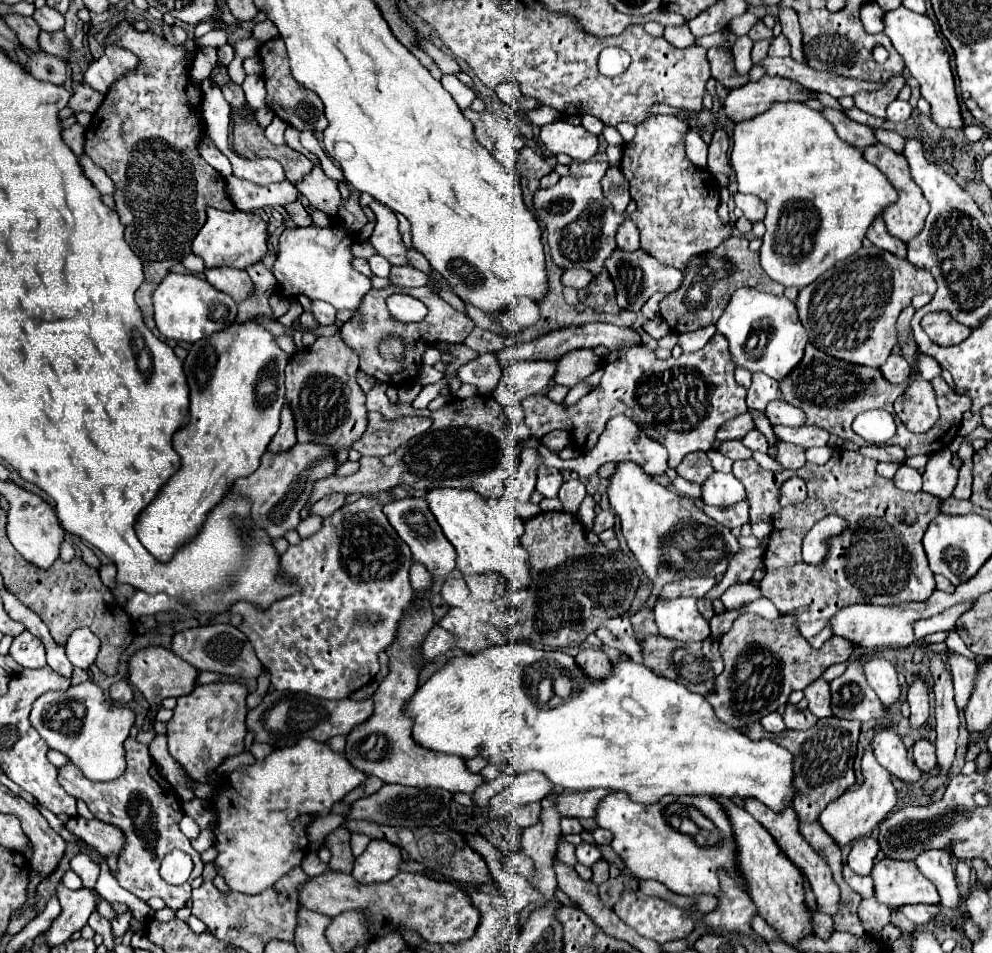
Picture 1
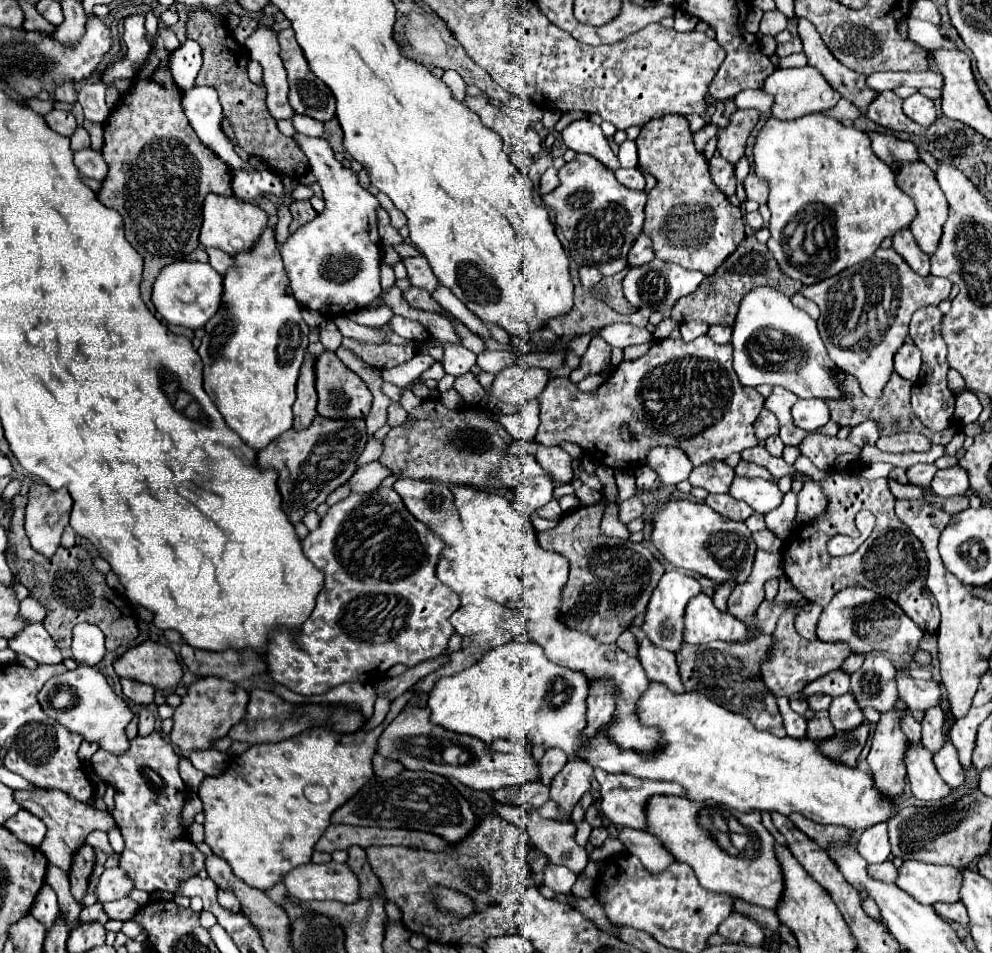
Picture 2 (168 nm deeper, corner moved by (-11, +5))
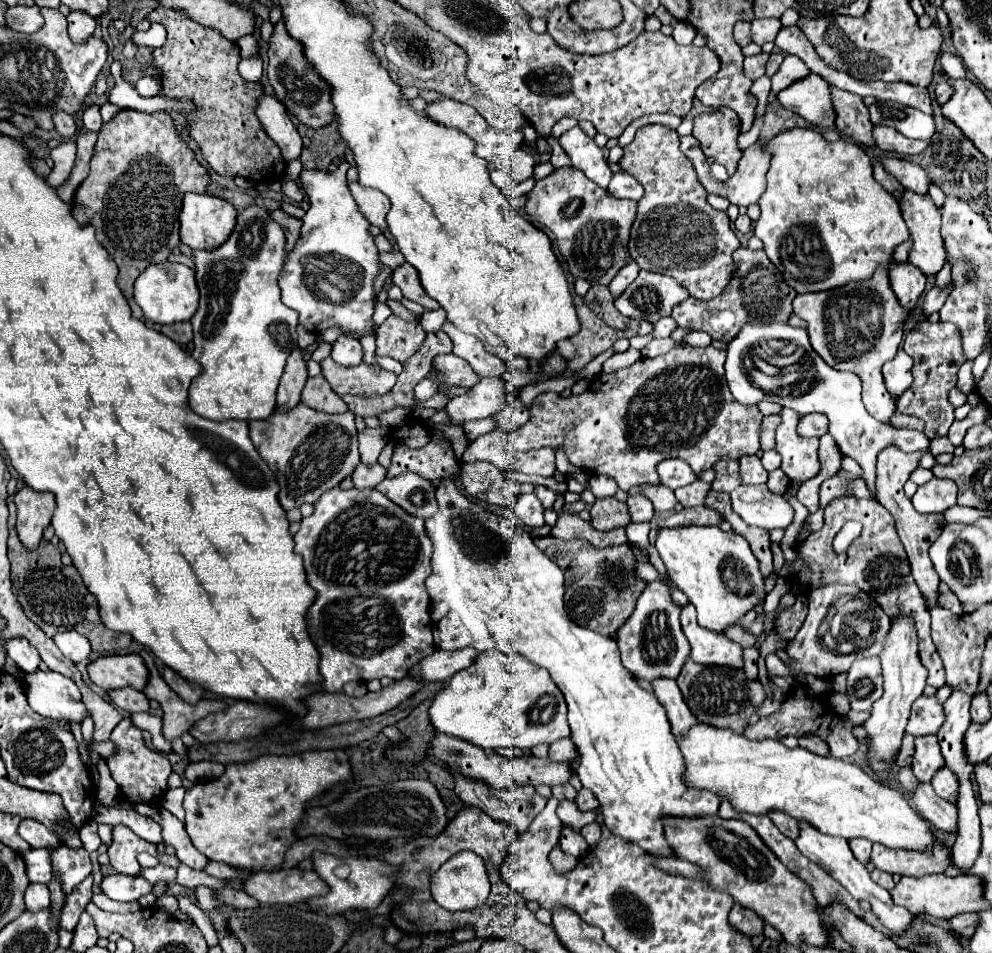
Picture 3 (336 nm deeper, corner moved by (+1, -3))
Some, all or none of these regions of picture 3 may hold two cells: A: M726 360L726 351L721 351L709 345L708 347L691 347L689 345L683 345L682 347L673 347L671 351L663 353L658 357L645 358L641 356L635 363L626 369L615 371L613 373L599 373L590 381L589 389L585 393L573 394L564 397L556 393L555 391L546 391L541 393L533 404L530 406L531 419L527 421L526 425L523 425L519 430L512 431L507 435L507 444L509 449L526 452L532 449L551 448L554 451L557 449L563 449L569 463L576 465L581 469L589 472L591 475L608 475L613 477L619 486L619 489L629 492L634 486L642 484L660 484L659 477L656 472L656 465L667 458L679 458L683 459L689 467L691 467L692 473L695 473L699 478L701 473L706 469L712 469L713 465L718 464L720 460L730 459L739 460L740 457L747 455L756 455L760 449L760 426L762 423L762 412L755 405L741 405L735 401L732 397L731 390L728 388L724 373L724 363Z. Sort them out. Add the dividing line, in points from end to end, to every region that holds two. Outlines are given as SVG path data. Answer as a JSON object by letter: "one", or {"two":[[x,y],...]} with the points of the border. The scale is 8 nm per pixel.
{"A":"one"}

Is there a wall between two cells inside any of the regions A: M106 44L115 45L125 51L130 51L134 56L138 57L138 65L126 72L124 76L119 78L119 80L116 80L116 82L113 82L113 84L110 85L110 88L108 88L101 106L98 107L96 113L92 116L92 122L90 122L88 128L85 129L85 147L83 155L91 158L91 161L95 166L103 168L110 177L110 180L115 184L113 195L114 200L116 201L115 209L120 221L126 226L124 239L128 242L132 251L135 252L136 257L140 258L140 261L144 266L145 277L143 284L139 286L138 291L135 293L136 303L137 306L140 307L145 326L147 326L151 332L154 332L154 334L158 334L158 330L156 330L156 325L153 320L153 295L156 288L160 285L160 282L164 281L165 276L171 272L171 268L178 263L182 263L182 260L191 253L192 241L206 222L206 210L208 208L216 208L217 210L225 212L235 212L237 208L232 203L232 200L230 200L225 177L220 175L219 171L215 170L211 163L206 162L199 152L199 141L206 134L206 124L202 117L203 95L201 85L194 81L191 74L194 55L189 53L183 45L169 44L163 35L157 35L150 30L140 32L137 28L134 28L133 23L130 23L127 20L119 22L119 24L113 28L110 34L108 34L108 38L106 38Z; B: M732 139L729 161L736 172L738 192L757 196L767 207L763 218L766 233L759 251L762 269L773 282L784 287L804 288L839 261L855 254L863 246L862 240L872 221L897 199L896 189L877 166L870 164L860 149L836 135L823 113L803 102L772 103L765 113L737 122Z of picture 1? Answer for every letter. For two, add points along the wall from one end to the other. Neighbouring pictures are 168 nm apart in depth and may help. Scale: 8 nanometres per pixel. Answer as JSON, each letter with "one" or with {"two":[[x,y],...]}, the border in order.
{"A":"one","B":"one"}

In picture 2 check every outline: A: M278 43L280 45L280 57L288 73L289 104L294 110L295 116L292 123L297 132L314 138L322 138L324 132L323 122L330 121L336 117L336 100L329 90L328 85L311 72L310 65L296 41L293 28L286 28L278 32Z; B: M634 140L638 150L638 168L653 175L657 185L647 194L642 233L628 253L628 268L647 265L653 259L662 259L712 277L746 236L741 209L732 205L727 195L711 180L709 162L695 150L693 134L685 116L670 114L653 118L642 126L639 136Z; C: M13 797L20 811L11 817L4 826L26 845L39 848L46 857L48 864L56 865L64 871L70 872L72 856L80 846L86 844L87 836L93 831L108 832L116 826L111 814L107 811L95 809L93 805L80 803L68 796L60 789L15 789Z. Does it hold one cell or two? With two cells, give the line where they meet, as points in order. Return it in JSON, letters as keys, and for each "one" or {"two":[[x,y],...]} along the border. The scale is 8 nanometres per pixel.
{"A":{"two":[[296,114],[312,116],[322,122]]},"B":{"two":[[642,233],[650,239],[652,251],[656,258]]},"C":{"two":[[20,809],[23,808],[32,812],[45,826],[44,837],[39,847]]}}

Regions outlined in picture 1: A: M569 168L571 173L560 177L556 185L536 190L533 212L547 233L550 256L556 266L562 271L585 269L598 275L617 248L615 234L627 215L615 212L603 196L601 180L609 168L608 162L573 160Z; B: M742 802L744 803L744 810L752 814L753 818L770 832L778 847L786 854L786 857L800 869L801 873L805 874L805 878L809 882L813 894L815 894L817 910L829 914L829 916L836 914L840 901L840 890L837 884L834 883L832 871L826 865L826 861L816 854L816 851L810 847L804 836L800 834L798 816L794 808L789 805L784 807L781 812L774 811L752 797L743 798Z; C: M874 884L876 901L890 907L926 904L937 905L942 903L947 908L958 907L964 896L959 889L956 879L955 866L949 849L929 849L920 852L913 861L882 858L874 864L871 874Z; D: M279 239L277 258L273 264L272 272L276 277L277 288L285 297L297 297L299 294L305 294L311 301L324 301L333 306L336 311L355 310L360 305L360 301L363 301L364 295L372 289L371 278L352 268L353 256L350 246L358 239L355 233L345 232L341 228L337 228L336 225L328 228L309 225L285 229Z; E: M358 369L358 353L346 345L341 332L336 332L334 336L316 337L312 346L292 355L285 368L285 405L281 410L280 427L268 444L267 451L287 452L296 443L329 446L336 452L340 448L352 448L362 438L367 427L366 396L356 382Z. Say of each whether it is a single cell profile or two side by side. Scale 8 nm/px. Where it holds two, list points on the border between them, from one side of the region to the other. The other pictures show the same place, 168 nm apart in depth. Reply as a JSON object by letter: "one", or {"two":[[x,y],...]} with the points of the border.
{"A":"one","B":"one","C":{"two":[[913,861],[917,869],[937,891],[940,902]]},"D":"one","E":{"two":[[285,405],[290,408],[297,442]]}}

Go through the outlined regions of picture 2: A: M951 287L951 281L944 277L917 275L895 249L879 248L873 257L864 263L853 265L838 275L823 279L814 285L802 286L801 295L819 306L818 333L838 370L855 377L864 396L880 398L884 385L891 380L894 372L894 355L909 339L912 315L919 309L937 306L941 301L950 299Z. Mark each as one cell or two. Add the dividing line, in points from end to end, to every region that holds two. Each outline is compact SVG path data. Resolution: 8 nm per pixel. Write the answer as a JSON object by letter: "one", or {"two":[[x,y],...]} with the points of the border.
{"A":"one"}

